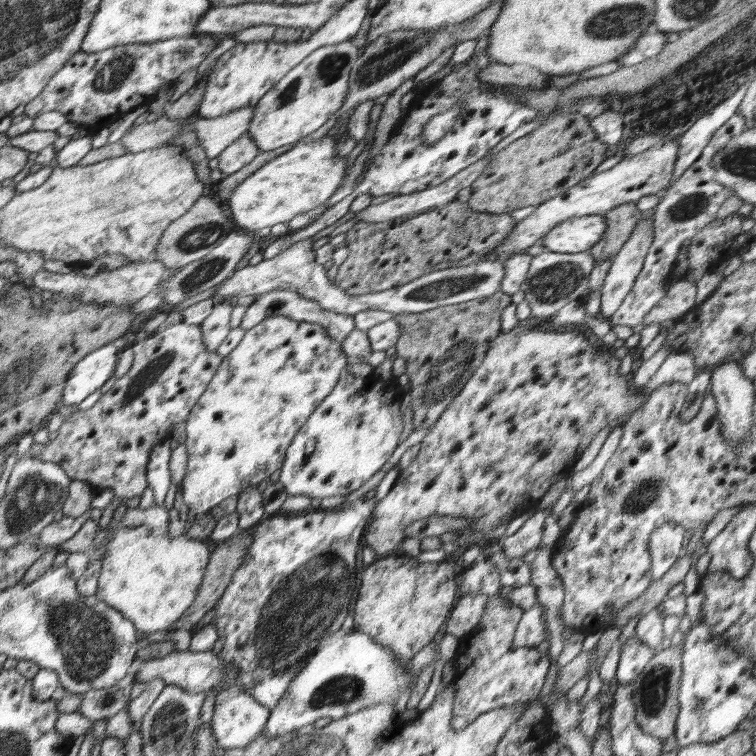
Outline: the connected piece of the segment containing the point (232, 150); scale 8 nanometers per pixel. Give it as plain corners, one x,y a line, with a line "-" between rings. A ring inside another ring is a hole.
247,134
242,135
217,157
217,169
226,177
246,167
246,164
250,164
258,154
260,154
260,150
252,141
252,137

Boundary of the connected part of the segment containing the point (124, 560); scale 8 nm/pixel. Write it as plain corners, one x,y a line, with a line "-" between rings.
114,523
104,528
98,526
92,550
98,550
101,546
106,557
100,563
98,576
97,588
98,594
102,595
101,601
128,618
140,634
170,630
170,626
180,620
198,598
198,588
202,585
211,558
205,540
185,534
175,538
168,537
168,534
154,536
146,525
132,528

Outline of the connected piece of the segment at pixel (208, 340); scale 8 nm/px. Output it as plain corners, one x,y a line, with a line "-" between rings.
228,300
214,305
212,312
204,319
201,326
202,342
206,350
216,351
231,330
229,325
232,305

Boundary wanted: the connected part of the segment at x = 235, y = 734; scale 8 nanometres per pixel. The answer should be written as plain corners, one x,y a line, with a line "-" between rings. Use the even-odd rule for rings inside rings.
223,688
216,698
211,732
224,749
246,746
265,727
271,710
240,688

